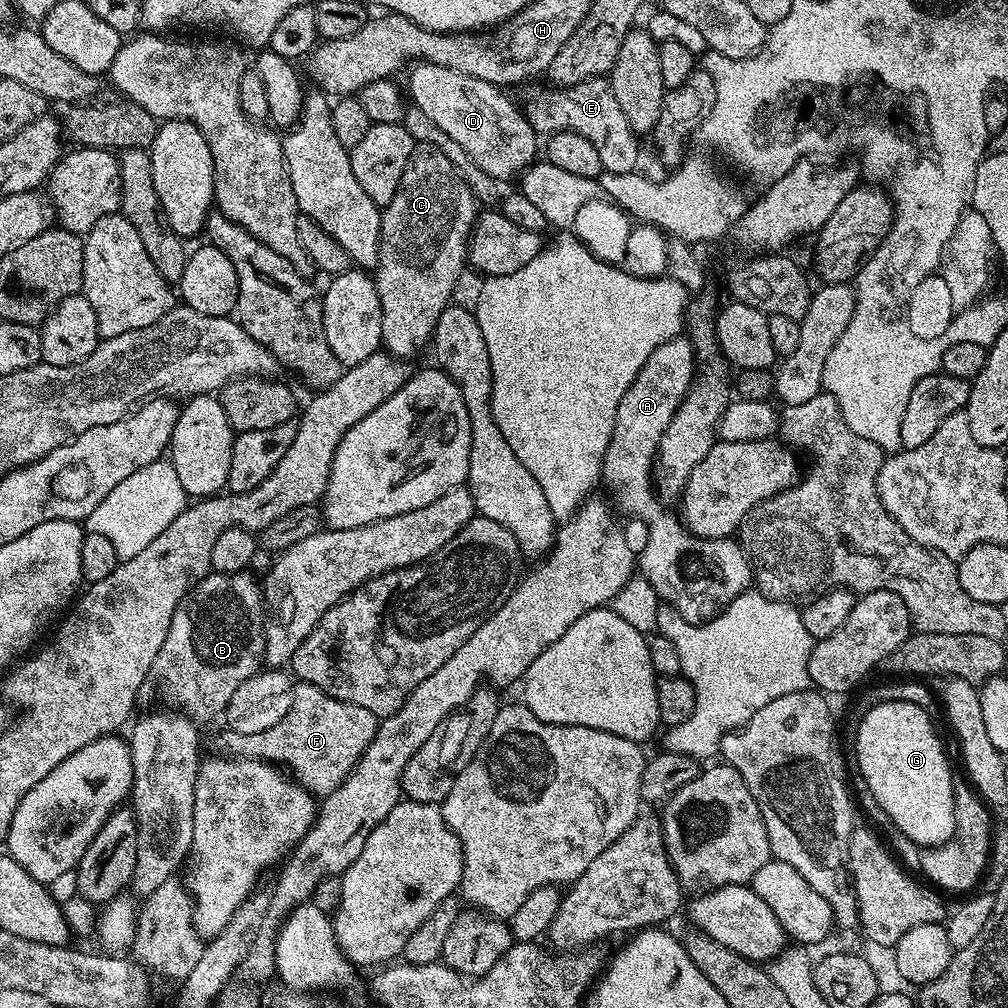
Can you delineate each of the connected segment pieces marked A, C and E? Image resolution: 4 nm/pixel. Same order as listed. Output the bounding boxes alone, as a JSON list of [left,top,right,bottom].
[[602,334,754,624],[374,146,478,358],[522,79,640,178]]

